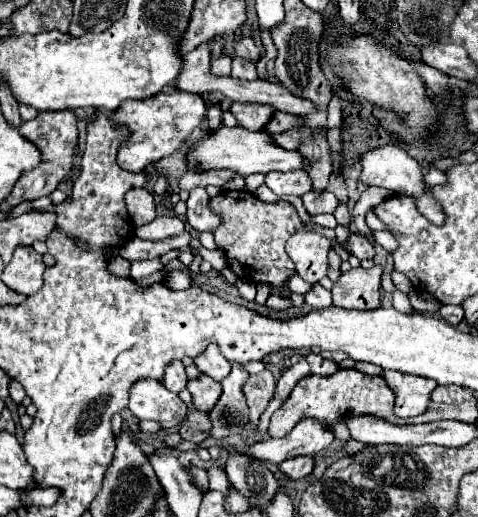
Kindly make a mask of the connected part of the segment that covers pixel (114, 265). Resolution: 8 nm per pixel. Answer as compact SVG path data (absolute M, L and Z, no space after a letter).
M121 256L111 258L111 270L113 270L117 276L129 276L129 268L131 268L131 264L127 264L127 260L123 260Z

